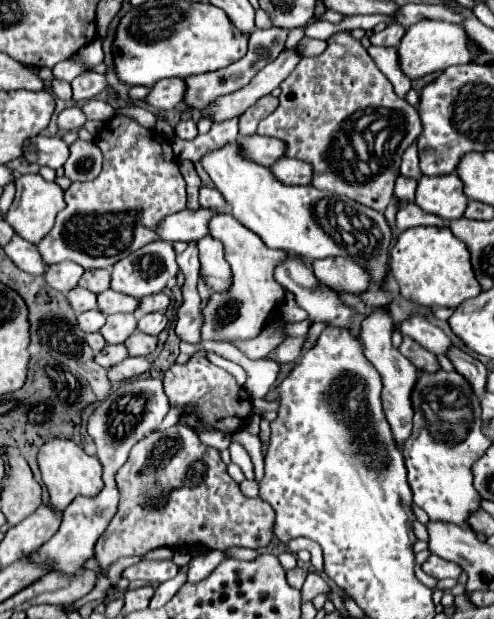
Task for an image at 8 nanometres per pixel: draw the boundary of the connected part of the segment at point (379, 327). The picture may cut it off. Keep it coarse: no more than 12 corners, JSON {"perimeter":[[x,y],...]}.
{"perimeter":[[393,318],[361,322],[365,356],[381,374],[393,442],[409,438],[417,368],[393,348]]}

